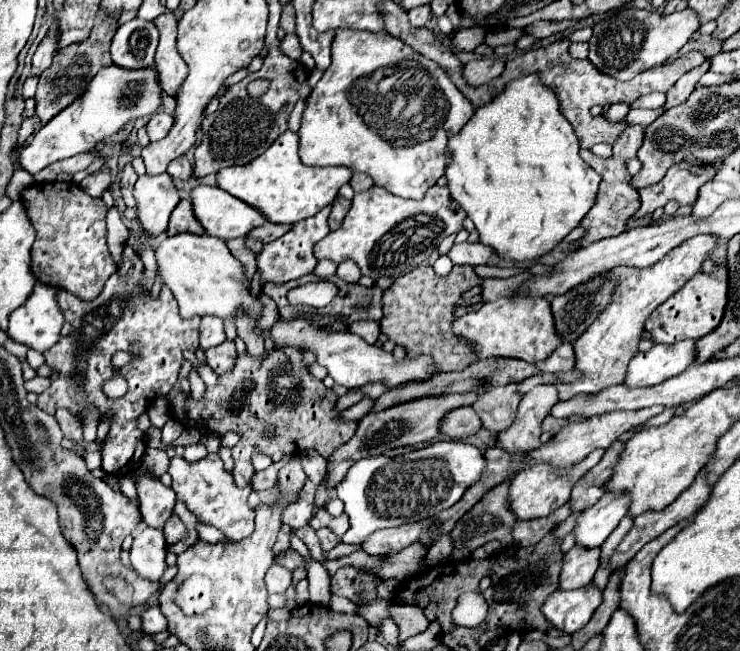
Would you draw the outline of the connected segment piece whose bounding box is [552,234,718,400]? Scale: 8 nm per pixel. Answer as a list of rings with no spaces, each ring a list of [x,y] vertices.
[[[698,234],[686,242],[682,242],[678,248],[670,250],[662,260],[648,268],[614,268],[616,276],[620,276],[620,284],[612,296],[612,304],[596,318],[596,322],[574,342],[574,354],[576,354],[576,366],[574,370],[582,372],[582,376],[574,382],[564,382],[556,378],[552,384],[558,388],[560,400],[570,400],[574,396],[594,396],[602,392],[604,388],[610,388],[614,384],[620,384],[624,380],[628,362],[638,352],[638,342],[644,332],[644,322],[652,314],[656,306],[660,306],[668,296],[672,296],[680,286],[690,280],[696,272],[700,272],[700,266],[704,258],[710,256],[710,250],[716,244],[716,236]]]

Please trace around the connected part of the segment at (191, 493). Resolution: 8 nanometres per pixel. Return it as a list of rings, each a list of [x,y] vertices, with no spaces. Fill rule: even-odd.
[[[208,454],[204,460],[186,462],[184,458],[172,458],[168,474],[172,476],[172,490],[180,500],[186,502],[188,510],[198,516],[204,524],[218,528],[230,540],[240,542],[254,530],[254,512],[248,512],[248,494],[252,490],[242,490],[234,484],[232,476],[224,470],[218,454]]]

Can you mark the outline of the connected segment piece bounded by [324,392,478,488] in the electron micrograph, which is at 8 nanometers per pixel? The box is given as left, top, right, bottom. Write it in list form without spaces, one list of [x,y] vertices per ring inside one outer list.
[[[470,392],[470,394],[446,394],[446,396],[436,396],[436,398],[420,398],[420,400],[392,406],[382,412],[366,414],[360,420],[356,434],[344,446],[336,448],[336,452],[332,452],[332,458],[328,458],[324,486],[334,488],[356,460],[362,460],[366,456],[380,456],[382,452],[398,448],[398,446],[414,446],[414,444],[430,442],[430,440],[438,438],[440,420],[444,418],[444,414],[448,414],[450,410],[454,410],[458,406],[472,406],[476,396],[478,396],[476,392]]]

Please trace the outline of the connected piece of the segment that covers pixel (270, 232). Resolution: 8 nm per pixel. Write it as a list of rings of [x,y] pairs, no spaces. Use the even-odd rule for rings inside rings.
[[[266,222],[264,226],[260,226],[258,230],[252,230],[248,236],[252,238],[258,238],[262,242],[272,242],[272,240],[278,240],[280,236],[284,236],[292,226],[286,226],[286,224],[272,224],[272,222]]]

